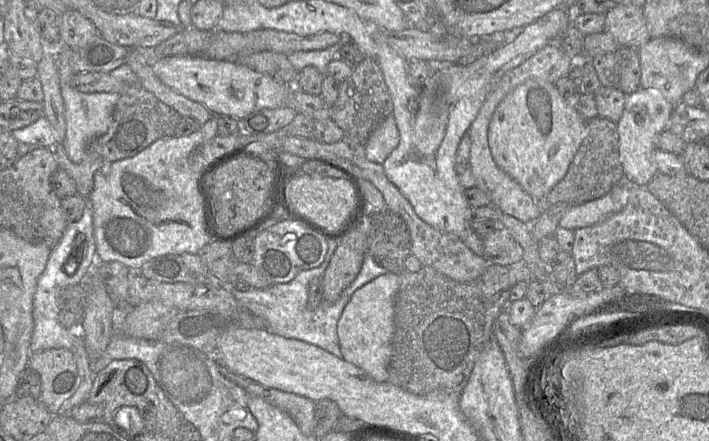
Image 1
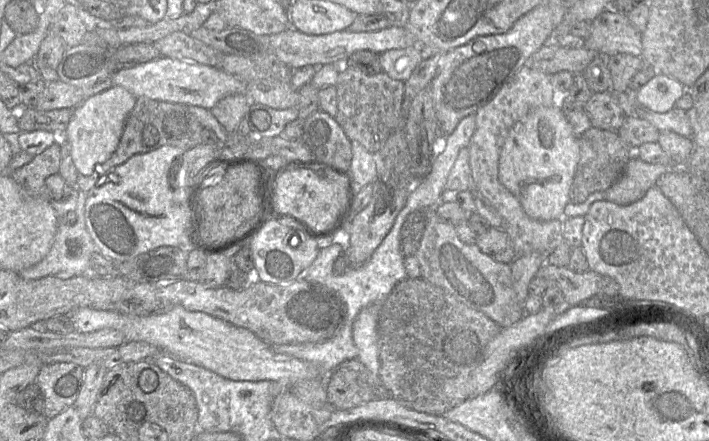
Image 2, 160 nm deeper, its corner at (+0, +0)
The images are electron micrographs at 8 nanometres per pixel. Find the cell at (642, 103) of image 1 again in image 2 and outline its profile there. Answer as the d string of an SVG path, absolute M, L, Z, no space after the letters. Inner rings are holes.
M656 74L635 92L635 100L641 107L657 113L666 113L675 107L676 101L681 98L686 91L687 89L676 79L663 74Z

